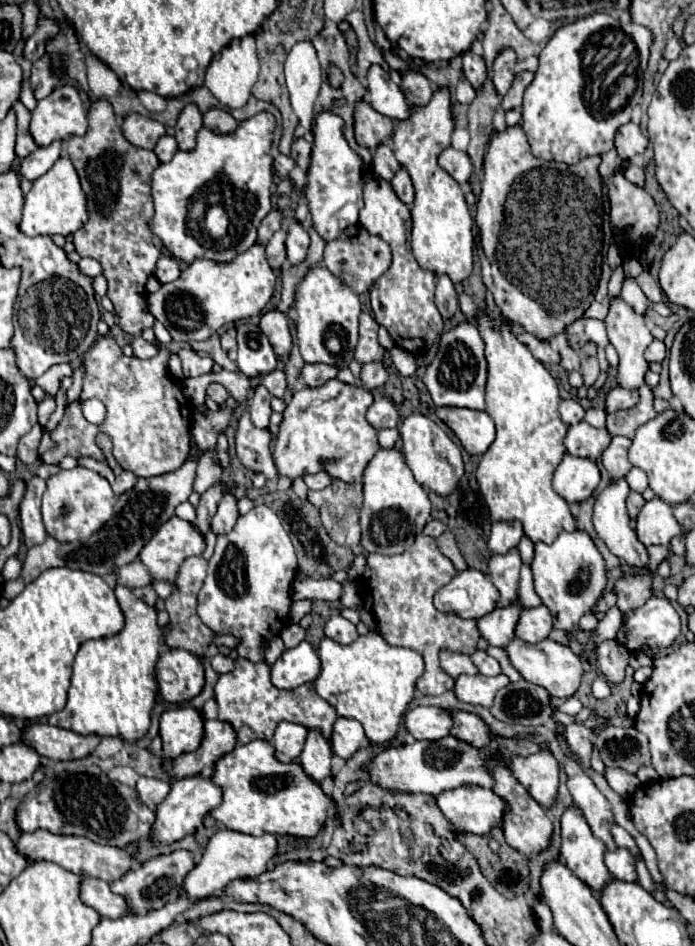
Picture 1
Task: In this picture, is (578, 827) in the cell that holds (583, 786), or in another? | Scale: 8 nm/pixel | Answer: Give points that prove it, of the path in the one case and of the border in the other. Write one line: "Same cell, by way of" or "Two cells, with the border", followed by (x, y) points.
Two cells, with the border (572, 804), (580, 807), (594, 836), (603, 842), (607, 851)

